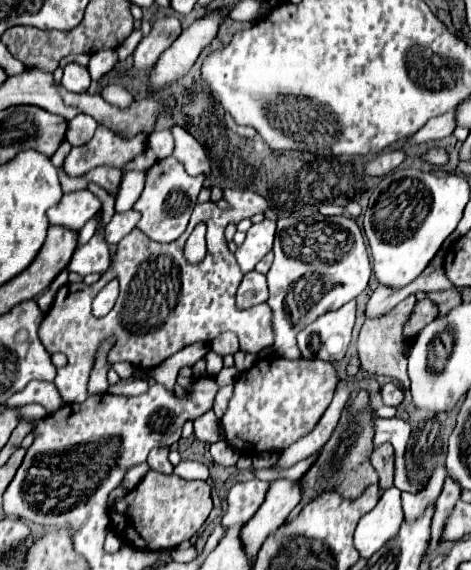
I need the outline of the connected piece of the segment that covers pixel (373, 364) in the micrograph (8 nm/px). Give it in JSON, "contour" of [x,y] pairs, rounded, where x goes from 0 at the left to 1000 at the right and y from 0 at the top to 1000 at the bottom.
{"contour":[[[866,519],[845,537],[837,537],[824,551],[815,551],[807,558],[777,558],[777,565],[764,579],[764,589],[760,589],[760,621],[769,632],[769,649],[777,649],[786,656],[811,656],[811,660],[841,663],[854,674],[854,681],[870,677],[862,635],[866,635],[866,614],[870,614],[870,600],[875,600],[854,589],[854,572],[862,568],[879,533],[883,533],[883,523]]]}

